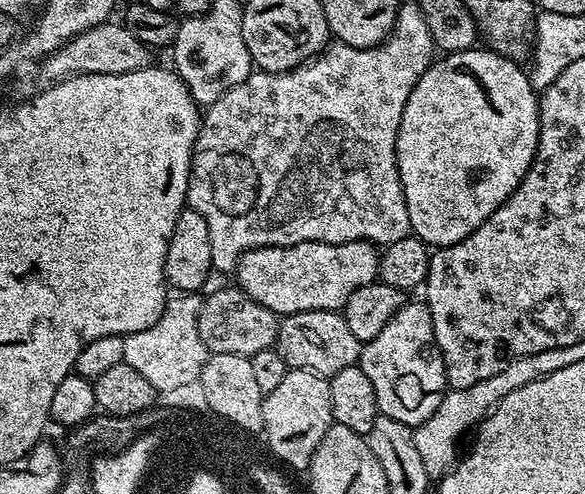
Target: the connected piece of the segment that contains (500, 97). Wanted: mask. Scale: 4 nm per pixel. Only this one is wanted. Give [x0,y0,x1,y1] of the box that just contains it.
[396,47,539,247]

